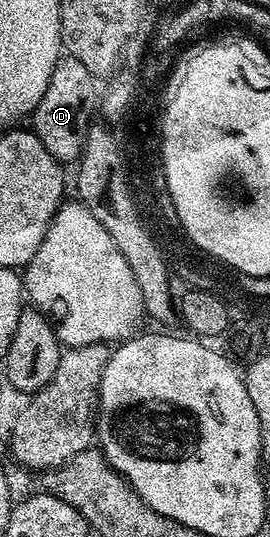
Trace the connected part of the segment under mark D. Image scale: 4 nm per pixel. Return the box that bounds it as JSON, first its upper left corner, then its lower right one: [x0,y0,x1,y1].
[31,54,98,165]

